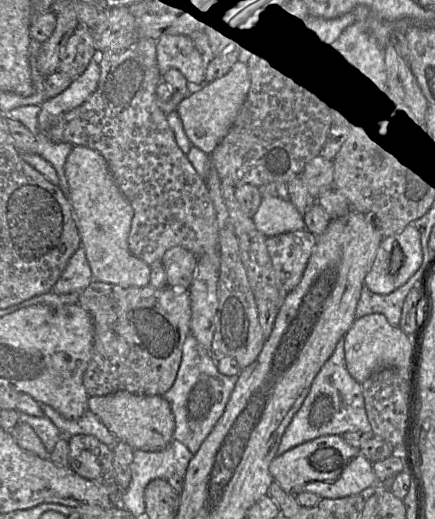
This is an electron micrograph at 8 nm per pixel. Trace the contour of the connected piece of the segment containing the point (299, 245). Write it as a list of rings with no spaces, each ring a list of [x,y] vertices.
[[[306,229],[266,238],[274,271],[287,292],[300,282],[316,242],[317,236]]]

